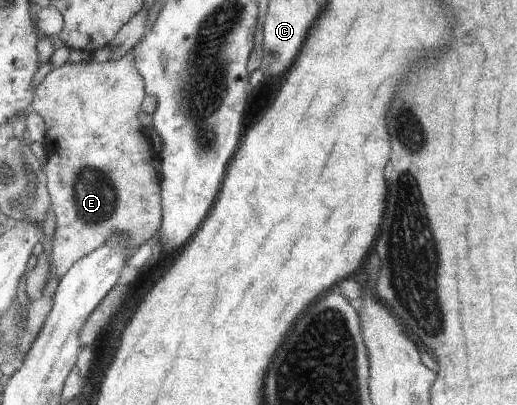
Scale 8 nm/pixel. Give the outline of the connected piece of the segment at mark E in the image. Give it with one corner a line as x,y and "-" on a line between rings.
142,36
137,44
125,56
120,59
109,59
104,63
93,63
83,61
80,63
65,63
59,68
54,68
49,72
44,80
38,85
37,94
33,98
33,106
35,112
40,114
46,124
46,139
44,140
44,152
46,154
46,164
43,165
42,170
46,176
46,187
50,194
52,202
52,211
56,216
55,235
52,237
53,247
50,255
50,274
53,274
57,280
70,272
70,268
87,254
93,253
101,245
111,241
115,234
122,234
124,245
126,246
127,254
134,254
137,252
141,244
145,244
157,230
159,230
159,220
161,220
161,196
159,196
159,180
157,180
157,170
155,164
159,162
159,156
155,154
149,136
143,134
141,124
137,122
137,112
139,106
145,98
145,91
143,90
143,79
141,78
141,71
137,67
136,58
133,52
135,48
141,44

